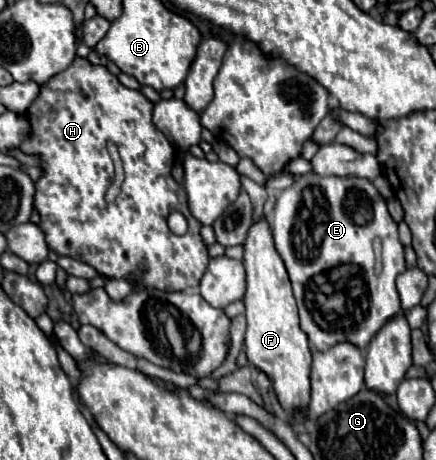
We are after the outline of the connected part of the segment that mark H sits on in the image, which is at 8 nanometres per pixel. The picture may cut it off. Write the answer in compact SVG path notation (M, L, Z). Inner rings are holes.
M77 58L67 70L41 84L41 92L25 116L31 124L31 134L21 142L19 150L39 158L41 176L35 182L35 210L41 216L39 228L45 234L49 250L93 266L103 278L131 280L133 272L141 272L141 278L133 280L133 290L157 288L163 292L183 292L199 286L209 264L207 246L199 234L201 222L189 212L185 190L171 176L177 152L153 124L153 102L145 94L125 88L105 66ZM107 140L117 144L125 172L121 192L111 202L105 194L115 182L115 164L107 152ZM175 210L185 214L189 222L189 230L183 236L175 236L171 230L167 232L167 216Z

